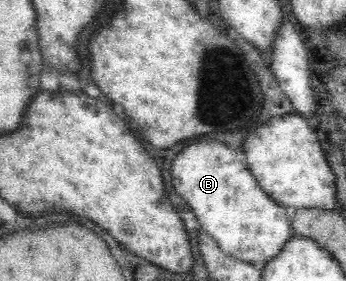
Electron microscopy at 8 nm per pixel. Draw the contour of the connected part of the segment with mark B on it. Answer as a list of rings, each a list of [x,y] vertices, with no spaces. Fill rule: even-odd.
[[[201,136],[201,139],[183,145],[181,151],[171,159],[171,177],[175,181],[175,189],[187,202],[192,215],[197,217],[201,229],[207,232],[226,254],[250,264],[263,265],[272,259],[293,232],[287,216],[288,210],[262,190],[247,168],[246,163],[235,161],[233,149],[226,143],[217,139],[207,139],[207,136]]]

